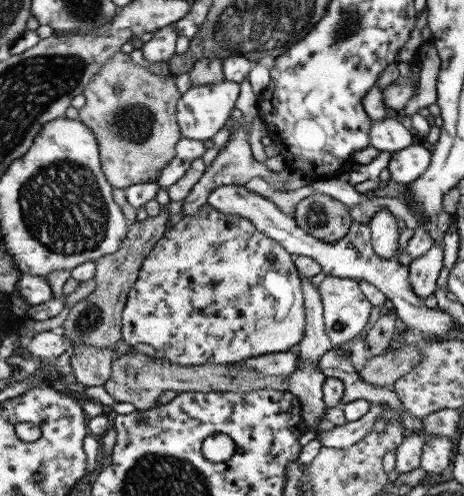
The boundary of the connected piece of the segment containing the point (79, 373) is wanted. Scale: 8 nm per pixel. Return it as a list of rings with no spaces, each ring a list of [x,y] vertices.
[[[74,344],[72,368],[79,383],[87,387],[102,386],[112,379],[112,364],[116,360],[116,350],[96,348],[92,344]]]

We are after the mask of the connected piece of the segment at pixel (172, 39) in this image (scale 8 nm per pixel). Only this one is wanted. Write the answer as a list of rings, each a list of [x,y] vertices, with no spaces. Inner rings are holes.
[[[174,25],[161,28],[155,33],[155,37],[145,44],[142,51],[149,64],[162,64],[165,68],[169,66],[169,61],[176,56],[179,37],[177,31]]]

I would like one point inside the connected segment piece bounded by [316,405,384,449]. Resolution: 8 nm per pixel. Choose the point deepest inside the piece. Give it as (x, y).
(343, 436)

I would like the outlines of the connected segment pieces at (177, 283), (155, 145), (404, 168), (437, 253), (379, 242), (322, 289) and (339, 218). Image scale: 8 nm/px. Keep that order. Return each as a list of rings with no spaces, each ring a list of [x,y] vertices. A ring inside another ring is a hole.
[[[208,204],[202,207],[196,215],[185,215],[171,231],[167,232],[167,236],[146,258],[139,280],[130,291],[130,297],[123,315],[123,338],[131,346],[150,344],[157,350],[164,350],[166,358],[173,363],[184,366],[238,364],[238,362],[258,358],[264,354],[272,354],[272,352],[292,351],[302,344],[304,328],[306,328],[305,282],[303,280],[304,277],[299,272],[296,256],[292,255],[278,240],[271,238],[258,228],[252,219],[240,214],[222,213],[220,209]],[[270,255],[276,255],[276,260],[270,262]]]
[[[118,52],[104,70],[90,83],[84,94],[88,101],[80,109],[80,119],[88,124],[100,140],[103,149],[103,168],[115,188],[127,190],[136,184],[157,182],[167,165],[170,165],[178,154],[178,144],[183,137],[179,123],[179,102],[184,93],[176,84],[176,75],[166,71],[163,75],[153,74],[150,67],[136,64],[130,53]]]
[[[412,144],[394,151],[387,166],[392,180],[408,184],[418,179],[430,164],[431,151],[431,147],[426,144]]]
[[[437,245],[410,264],[409,282],[414,288],[414,294],[422,301],[425,302],[429,296],[434,294],[442,268],[443,250]]]
[[[389,209],[377,211],[368,222],[373,252],[384,260],[397,259],[401,230]]]
[[[330,275],[319,285],[319,294],[323,303],[326,334],[334,347],[344,345],[366,328],[373,305],[367,300],[358,281]]]
[[[323,193],[303,198],[295,216],[311,239],[333,243],[344,239],[351,230],[348,207]]]

